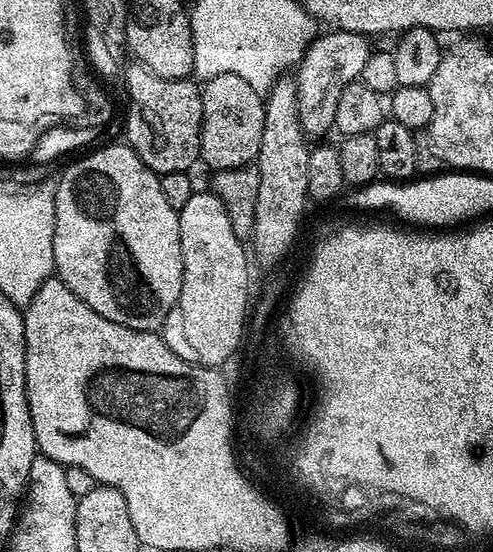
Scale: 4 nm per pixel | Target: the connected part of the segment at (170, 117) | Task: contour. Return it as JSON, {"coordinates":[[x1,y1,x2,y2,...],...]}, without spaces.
{"coordinates":[[127,65,124,70,126,94,130,103,126,106,125,141,138,153,142,163,155,174,184,174,190,165,200,158,200,132,202,131,202,91,197,81,190,78,161,78,144,65]]}

